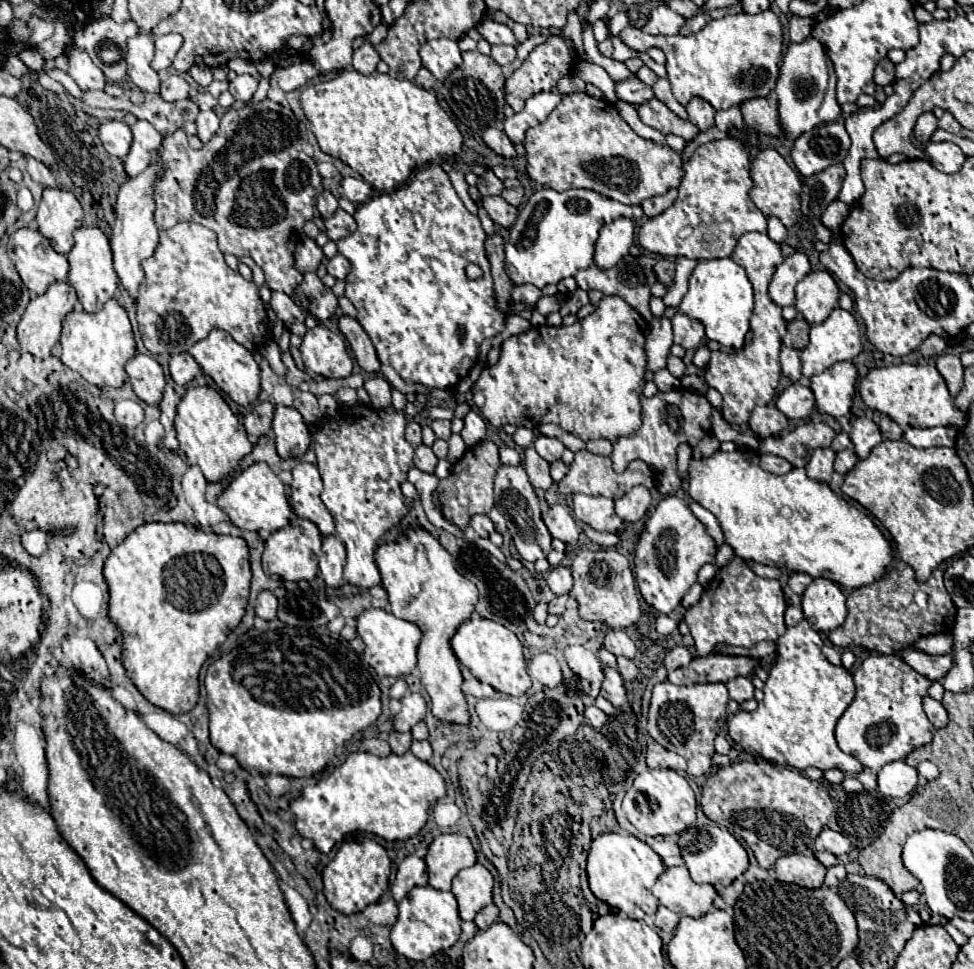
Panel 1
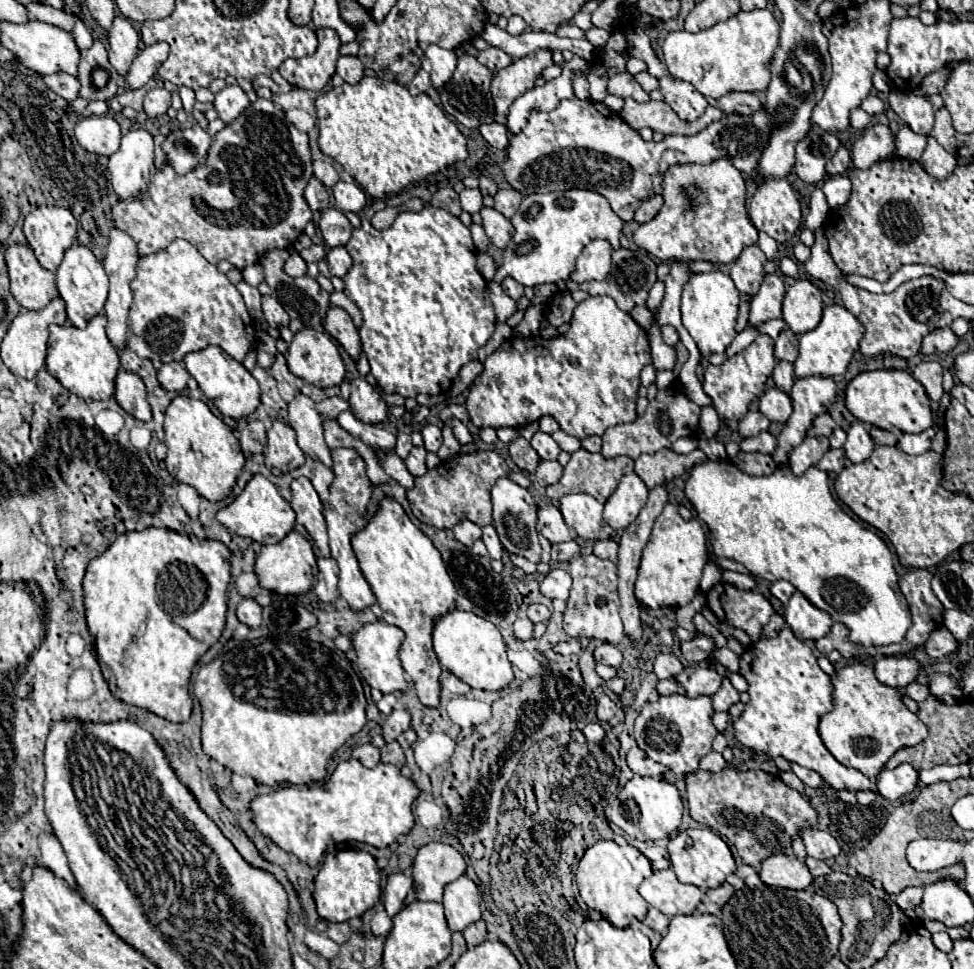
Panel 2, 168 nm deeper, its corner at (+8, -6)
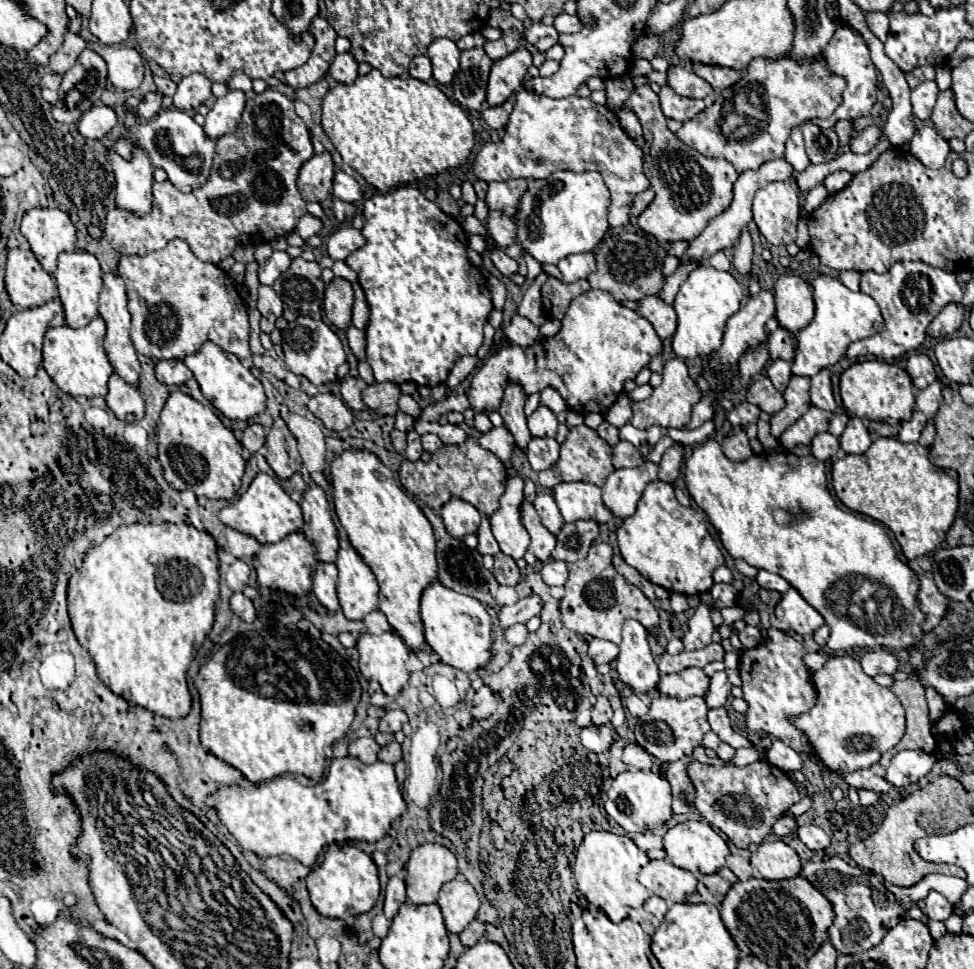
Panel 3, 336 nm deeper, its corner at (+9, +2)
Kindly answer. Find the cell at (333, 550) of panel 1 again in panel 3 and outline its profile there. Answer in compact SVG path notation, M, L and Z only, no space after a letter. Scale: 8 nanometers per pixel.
M318 563L314 573L314 595L328 611L338 611L338 595L336 595L336 565L334 563Z

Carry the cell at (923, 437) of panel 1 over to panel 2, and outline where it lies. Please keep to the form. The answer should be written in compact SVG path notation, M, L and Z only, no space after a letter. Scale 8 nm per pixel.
M927 429L917 435L903 435L899 439L899 449L903 449L907 455L921 455L931 449L931 441L935 437L935 429Z

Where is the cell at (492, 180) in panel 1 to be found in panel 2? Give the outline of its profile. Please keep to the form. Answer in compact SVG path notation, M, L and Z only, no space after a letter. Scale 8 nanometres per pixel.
M463 189L459 197L461 197L461 207L467 213L477 213L483 207L483 195L479 189Z

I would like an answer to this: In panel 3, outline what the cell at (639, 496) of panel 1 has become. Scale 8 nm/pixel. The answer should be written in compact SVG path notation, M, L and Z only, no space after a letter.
M646 461L632 469L616 469L608 475L602 487L602 499L608 509L620 519L630 517L636 511L646 485L658 477L658 463Z

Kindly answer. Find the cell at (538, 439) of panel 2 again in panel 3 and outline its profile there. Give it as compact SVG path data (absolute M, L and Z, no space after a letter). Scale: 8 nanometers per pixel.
M538 405L538 409L528 417L528 429L534 437L556 437L556 427L556 415L544 405Z

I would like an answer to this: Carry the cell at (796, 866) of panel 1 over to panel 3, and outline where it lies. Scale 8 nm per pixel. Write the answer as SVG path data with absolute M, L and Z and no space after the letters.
M766 841L750 855L750 865L756 879L790 879L800 875L802 863L798 853L784 841Z

